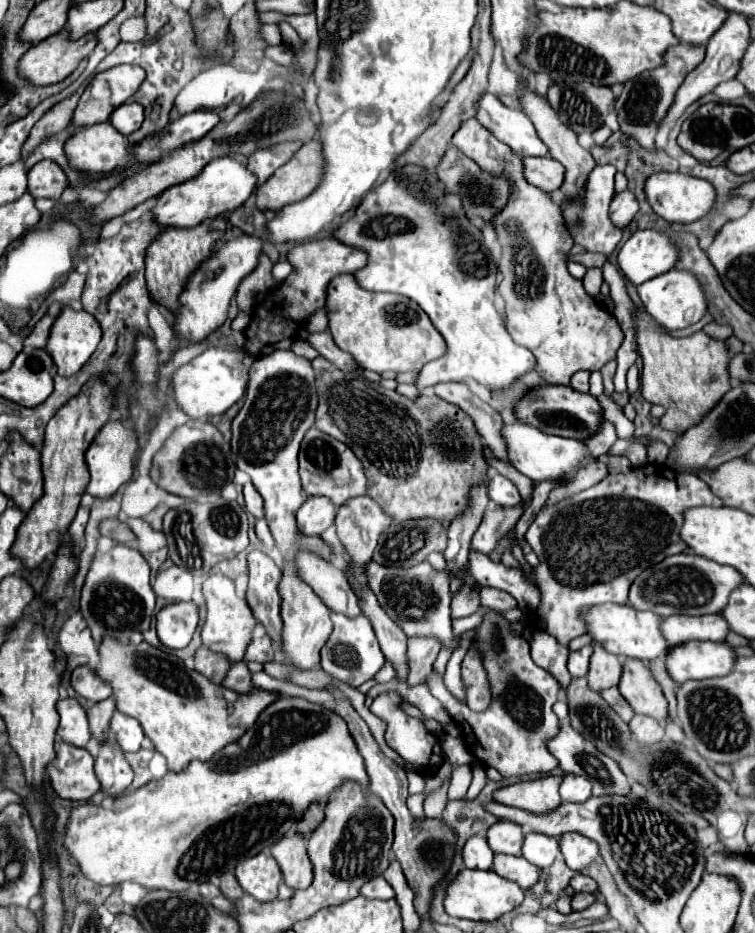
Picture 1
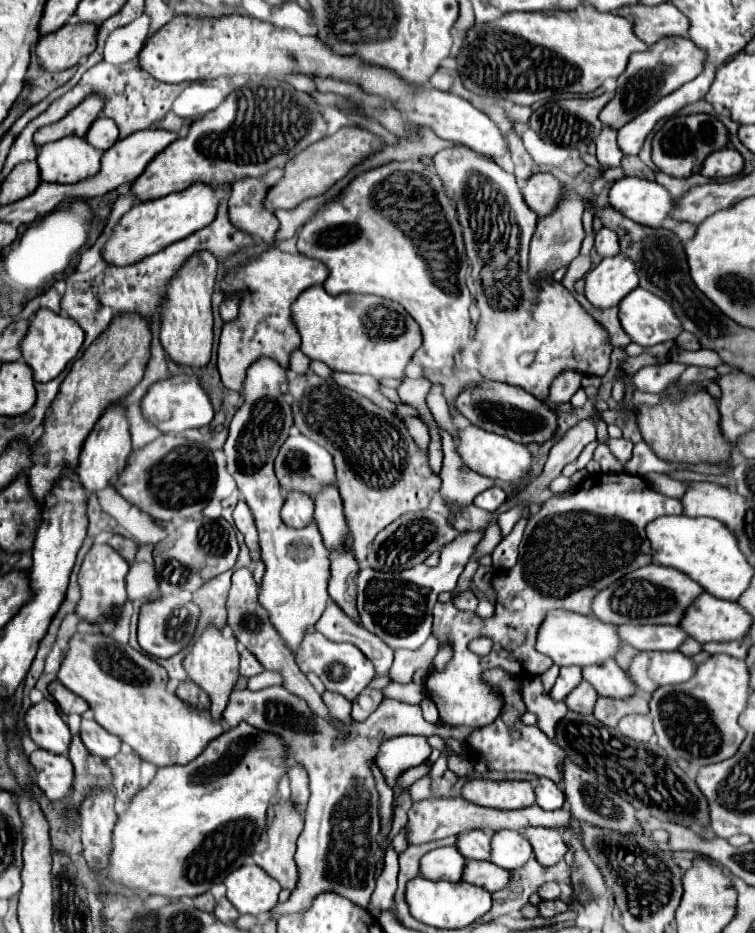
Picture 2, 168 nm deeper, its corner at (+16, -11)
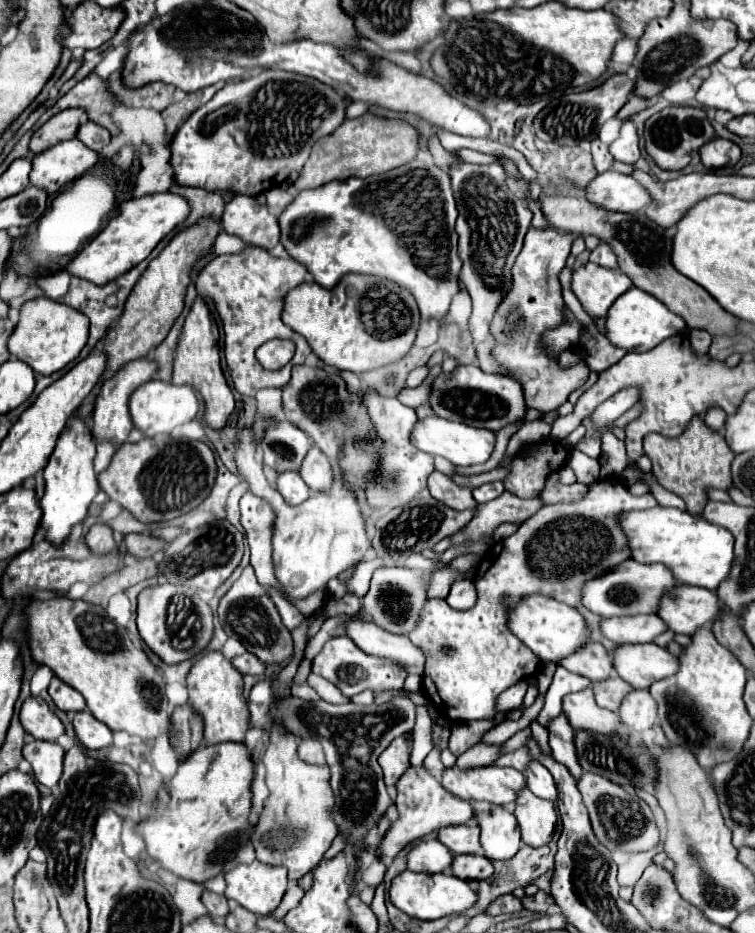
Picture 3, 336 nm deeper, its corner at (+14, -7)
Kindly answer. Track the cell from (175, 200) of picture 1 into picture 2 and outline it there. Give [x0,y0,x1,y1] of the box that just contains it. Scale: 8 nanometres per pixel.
[102,182,220,266]

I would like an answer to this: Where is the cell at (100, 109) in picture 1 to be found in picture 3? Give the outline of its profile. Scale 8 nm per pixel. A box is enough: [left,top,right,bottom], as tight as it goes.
[30,110,86,154]

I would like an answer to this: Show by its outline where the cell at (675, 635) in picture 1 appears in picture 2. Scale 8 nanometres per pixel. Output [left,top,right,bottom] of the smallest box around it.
[618,626,688,652]

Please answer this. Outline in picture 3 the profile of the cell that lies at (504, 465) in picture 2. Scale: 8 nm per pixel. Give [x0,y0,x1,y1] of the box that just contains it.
[410,416,496,466]

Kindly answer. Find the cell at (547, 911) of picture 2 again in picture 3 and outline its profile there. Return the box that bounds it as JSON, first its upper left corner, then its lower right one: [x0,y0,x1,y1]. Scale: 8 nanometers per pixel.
[522,892,552,914]

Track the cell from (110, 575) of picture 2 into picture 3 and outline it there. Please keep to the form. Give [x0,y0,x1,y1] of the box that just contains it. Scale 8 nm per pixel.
[84,524,116,554]

